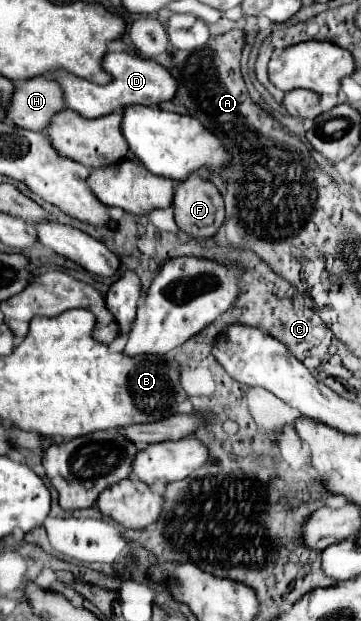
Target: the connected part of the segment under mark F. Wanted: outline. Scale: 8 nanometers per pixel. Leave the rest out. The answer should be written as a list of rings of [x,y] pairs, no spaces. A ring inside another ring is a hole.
[[[197,173],[177,185],[173,211],[177,227],[193,239],[211,239],[225,221],[223,197]]]

